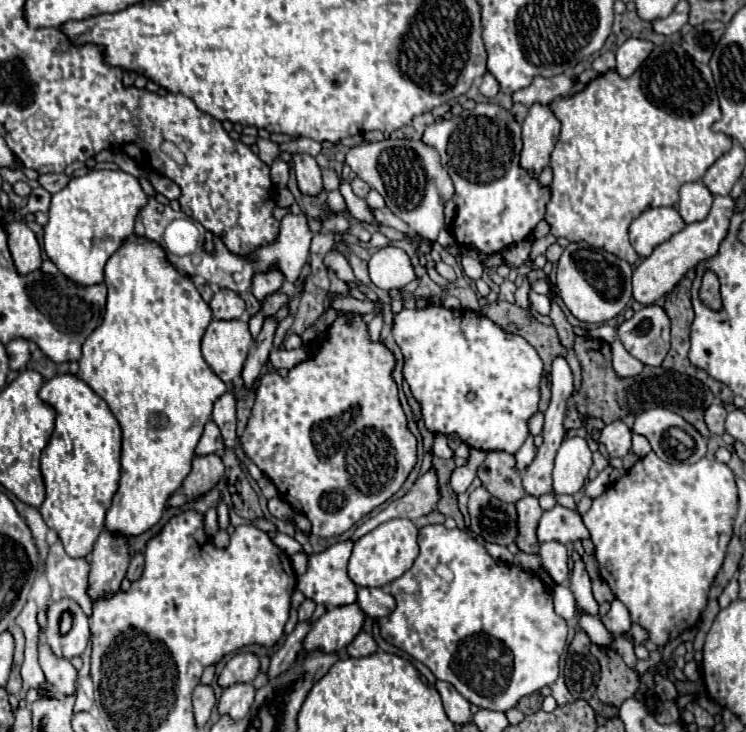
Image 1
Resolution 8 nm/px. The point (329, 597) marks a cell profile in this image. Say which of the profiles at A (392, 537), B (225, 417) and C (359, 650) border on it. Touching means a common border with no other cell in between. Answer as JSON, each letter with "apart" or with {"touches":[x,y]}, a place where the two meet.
{"A":{"touches":[347,567]},"B":"apart","C":"apart"}

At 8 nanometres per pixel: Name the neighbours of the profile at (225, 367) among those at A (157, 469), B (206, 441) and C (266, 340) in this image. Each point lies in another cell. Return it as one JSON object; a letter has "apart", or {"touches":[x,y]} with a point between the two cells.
{"A":{"touches":[206,361]},"B":"apart","C":{"touches":[246,357]}}

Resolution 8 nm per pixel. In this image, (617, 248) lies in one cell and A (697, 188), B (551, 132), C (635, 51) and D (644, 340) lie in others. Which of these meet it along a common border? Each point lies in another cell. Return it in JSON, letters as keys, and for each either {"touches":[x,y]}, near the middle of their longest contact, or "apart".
{"A":{"touches":[680,188]},"B":{"touches":[558,134]},"C":{"touches":[635,69]},"D":"apart"}

